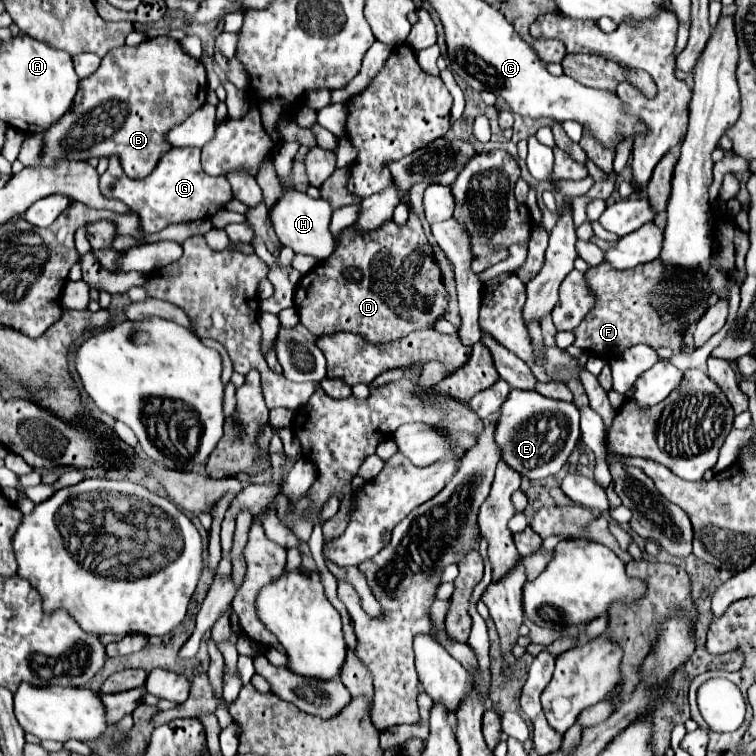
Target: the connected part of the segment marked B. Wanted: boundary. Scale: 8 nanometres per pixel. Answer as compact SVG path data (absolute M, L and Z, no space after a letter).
M172 37L146 39L136 47L116 47L104 59L98 71L80 81L78 93L70 111L44 131L42 157L38 167L56 167L60 159L90 161L100 157L118 155L124 173L130 179L144 179L158 163L164 151L170 151L166 133L176 123L186 121L196 109L206 103L206 69L198 59L186 55L178 41Z

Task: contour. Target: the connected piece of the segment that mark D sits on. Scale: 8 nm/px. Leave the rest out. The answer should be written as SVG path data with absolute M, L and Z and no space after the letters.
M412 211L408 223L402 227L390 221L368 233L344 229L338 249L332 253L332 257L328 257L314 269L306 273L296 285L294 307L300 315L300 323L316 337L336 331L350 331L362 335L370 343L386 343L418 329L430 329L432 323L448 307L448 293L442 285L440 269L434 261L432 247L422 231L418 217Z

